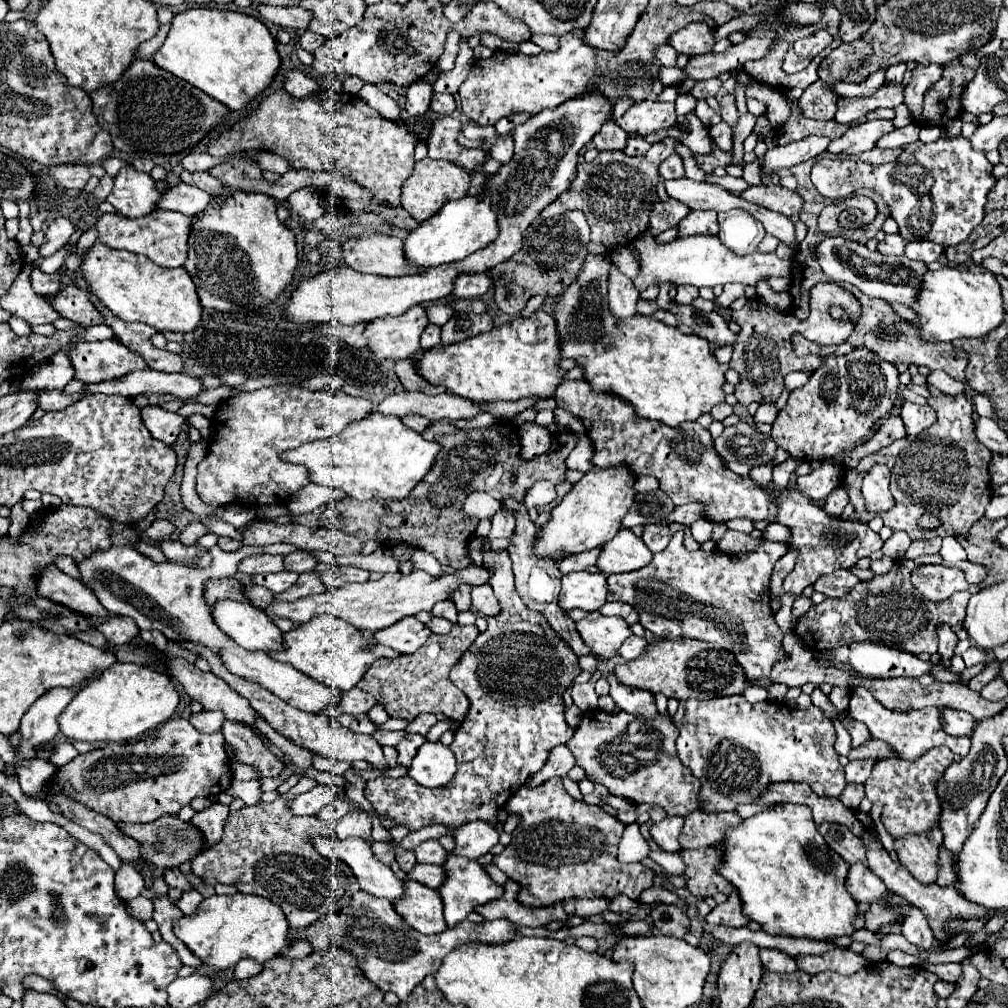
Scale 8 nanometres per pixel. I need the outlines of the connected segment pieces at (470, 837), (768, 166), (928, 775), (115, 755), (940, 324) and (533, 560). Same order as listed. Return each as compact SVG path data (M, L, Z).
M473 821L459 827L453 833L453 839L455 839L455 849L453 849L455 855L477 861L485 853L489 853L491 847L499 843L499 833L493 825L485 821Z
M807 137L789 145L777 145L767 149L765 153L765 165L763 171L765 173L773 173L781 167L795 167L811 157L817 157L819 153L827 151L829 141L825 137Z
M933 747L915 761L881 759L875 763L869 779L865 781L865 795L871 803L881 803L881 821L893 839L907 835L931 833L941 821L941 801L937 795L937 781L943 779L945 769L953 763L953 751L947 747Z
M171 719L145 739L133 743L109 743L85 755L77 755L59 767L55 785L89 809L113 821L147 823L163 813L177 815L195 797L223 793L231 783L231 763L225 755L223 733L203 735L187 719Z
M953 267L929 271L923 277L923 293L911 307L919 315L921 337L927 341L955 341L959 337L985 339L1005 321L1005 301L1001 287L991 273L959 273Z
M507 499L503 501L503 509L509 509L515 513L517 519L517 527L515 527L515 537L511 539L509 545L509 557L513 561L513 573L515 573L515 587L517 593L521 595L523 603L529 609L535 609L539 613L543 613L547 617L547 621L551 623L551 627L559 633L559 637L563 637L567 641L567 645L571 645L571 649L577 655L587 655L591 653L591 649L587 649L587 645L583 643L579 631L575 629L575 621L569 619L565 615L565 611L559 607L559 589L561 589L561 571L557 567L557 563L553 559L545 559L545 557L537 557L535 555L535 541L537 541L537 529L531 523L527 509L523 503L517 503L515 499Z

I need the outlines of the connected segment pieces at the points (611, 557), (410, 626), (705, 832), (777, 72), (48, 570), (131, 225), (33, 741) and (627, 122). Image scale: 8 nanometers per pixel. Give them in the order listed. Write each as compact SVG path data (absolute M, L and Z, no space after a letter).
M621 529L611 541L603 545L603 551L597 559L597 567L601 573L627 573L639 567L645 567L651 561L653 553L643 543L641 537L637 537L629 529Z
M411 615L403 617L387 629L381 629L373 637L377 639L377 643L397 649L399 653L415 653L431 637L431 629L425 623L421 623L415 615Z
M695 811L685 817L685 827L679 835L683 849L699 849L719 845L725 839L725 831L743 823L739 813L703 813Z
M807 27L807 29L793 29L791 33L783 33L783 37L779 37L779 45L775 45L775 49L765 59L747 61L743 65L745 73L749 73L755 81L761 81L761 83L779 87L779 83L783 81L781 63L783 63L783 57L787 53L789 45L795 43L797 39L809 37L809 35L811 35L811 27Z
M47 565L43 573L37 577L37 591L41 597L47 597L51 601L63 603L69 609L75 609L77 613L87 613L89 617L95 617L95 625L103 623L109 613L99 605L91 589L81 585L77 579L61 573L57 567Z
M159 211L139 221L127 219L119 213L103 213L95 223L95 229L99 233L97 243L103 243L111 249L127 249L141 253L159 267L181 267L187 261L187 239L195 221L197 221L195 215L189 217L177 211Z
M51 689L51 693L45 693L31 705L21 719L21 739L17 745L19 759L35 759L39 745L49 743L59 733L57 717L73 697L75 693L65 693L65 689Z
M641 101L629 107L629 111L617 119L617 125L621 125L627 133L639 133L649 135L659 129L669 129L675 125L675 105L673 103L661 103L661 101Z

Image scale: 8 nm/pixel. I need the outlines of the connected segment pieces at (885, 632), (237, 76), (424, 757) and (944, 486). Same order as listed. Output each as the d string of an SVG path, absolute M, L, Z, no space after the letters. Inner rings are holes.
M899 559L893 569L885 575L875 575L871 581L861 581L847 597L843 599L825 599L819 605L813 605L805 615L797 619L795 633L805 643L831 643L831 645L847 645L853 641L875 641L883 645L891 645L895 649L903 649L909 653L935 653L937 651L937 623L957 625L965 619L965 607L969 603L971 593L955 593L943 603L929 603L927 599L915 593L909 573L913 561Z
M189 9L173 17L169 35L165 43L161 45L161 53L157 49L157 53L153 55L153 61L161 69L205 91L207 95L211 95L213 99L217 99L231 111L241 111L245 105L249 105L257 95L261 95L273 83L281 67L281 59L275 47L277 45L269 29L251 15L245 15L239 11L219 11L219 9Z
M425 741L425 745L419 747L409 767L409 775L423 787L443 787L451 781L455 773L457 773L455 753L441 741L437 743Z
M965 395L929 397L929 407L937 411L937 423L925 429L917 437L905 437L881 449L875 455L865 457L859 469L867 465L885 463L891 471L891 493L895 507L879 517L893 531L907 531L911 539L929 539L935 535L965 535L971 525L985 515L985 507L991 501L989 493L989 455L991 451L977 443L973 433L973 403ZM945 447L945 449L943 449ZM923 515L935 515L941 525L935 531L923 531L919 519Z

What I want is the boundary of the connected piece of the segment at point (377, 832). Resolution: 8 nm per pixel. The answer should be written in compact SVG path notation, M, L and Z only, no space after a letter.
M369 813L372 819L372 832L371 837L372 839L379 839L379 841L387 841L387 843L393 843L395 845L395 841L391 841L389 839L389 833L383 829L383 823L379 820L379 818L371 813Z

